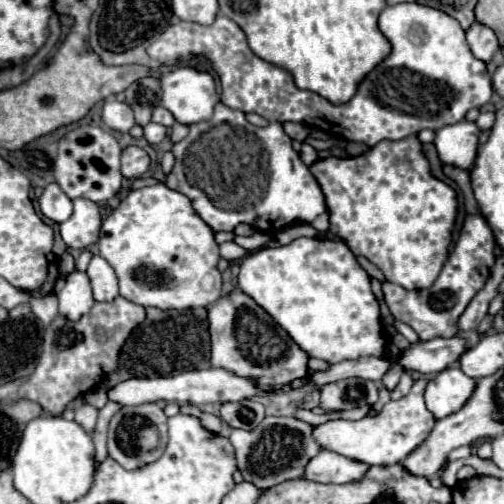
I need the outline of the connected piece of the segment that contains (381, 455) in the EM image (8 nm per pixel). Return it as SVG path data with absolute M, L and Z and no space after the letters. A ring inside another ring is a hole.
M415 380L413 388L407 396L401 400L391 400L383 406L383 410L375 416L365 416L357 422L349 420L331 420L323 426L313 428L313 438L327 450L333 450L341 456L347 456L351 460L365 462L369 466L391 466L403 462L407 454L411 454L433 430L435 418L433 414L425 408L423 392L425 392L427 380Z

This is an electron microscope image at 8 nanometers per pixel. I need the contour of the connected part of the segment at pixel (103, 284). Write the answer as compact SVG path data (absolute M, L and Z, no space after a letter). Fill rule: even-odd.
M93 256L87 268L87 276L91 280L93 288L93 298L97 302L109 302L119 296L119 286L117 286L117 276L113 268L109 266L107 260L101 256Z

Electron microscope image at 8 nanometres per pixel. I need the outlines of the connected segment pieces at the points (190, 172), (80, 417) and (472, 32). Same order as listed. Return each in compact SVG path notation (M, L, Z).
M217 104L213 110L211 120L191 124L189 136L181 142L173 144L175 166L167 176L165 184L181 194L185 194L191 202L195 212L215 230L229 230L241 222L251 224L255 230L277 234L281 228L293 222L313 222L319 214L325 212L325 198L323 192L309 172L309 168L301 162L299 154L291 146L291 138L283 132L279 122L271 122L265 128L257 128L245 120L241 110L227 108L225 104Z
M83 404L81 408L75 410L75 422L79 422L87 432L93 432L95 424L97 424L97 408L93 408L91 404Z
M473 22L473 24L467 28L465 36L467 36L467 42L469 42L471 52L473 52L479 60L483 60L483 62L491 60L491 56L493 56L495 50L499 48L499 42L497 42L497 38L495 38L495 32L493 32L491 28L479 24L479 22Z

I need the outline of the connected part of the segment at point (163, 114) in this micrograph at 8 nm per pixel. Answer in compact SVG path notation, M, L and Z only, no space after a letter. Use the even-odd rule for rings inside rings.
M159 106L159 108L155 108L155 112L153 112L153 122L157 122L157 124L163 124L163 126L173 126L173 122L175 122L175 118L173 118L173 114L167 110L167 108L163 108L163 106Z

